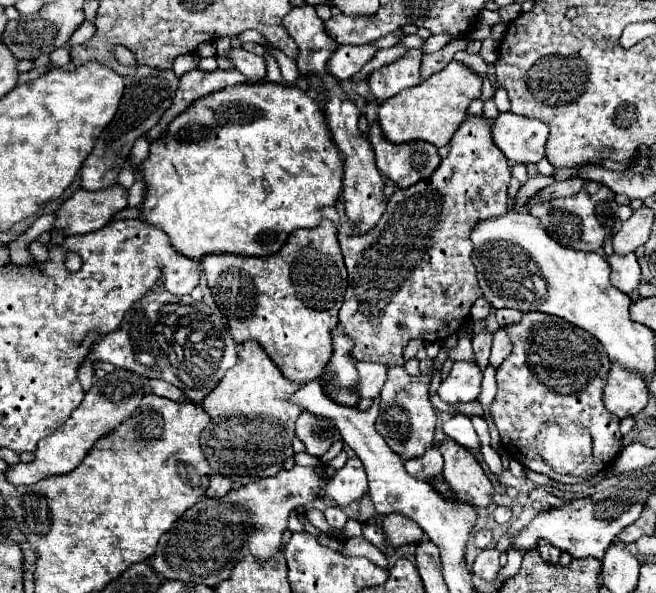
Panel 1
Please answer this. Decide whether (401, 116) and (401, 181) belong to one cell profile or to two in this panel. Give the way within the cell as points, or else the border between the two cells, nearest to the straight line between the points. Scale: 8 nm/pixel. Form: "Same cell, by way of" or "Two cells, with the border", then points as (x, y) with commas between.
Two cells, with the border (377, 123), (383, 136), (391, 144), (401, 145), (405, 142), (425, 141), (434, 144), (438, 149)

